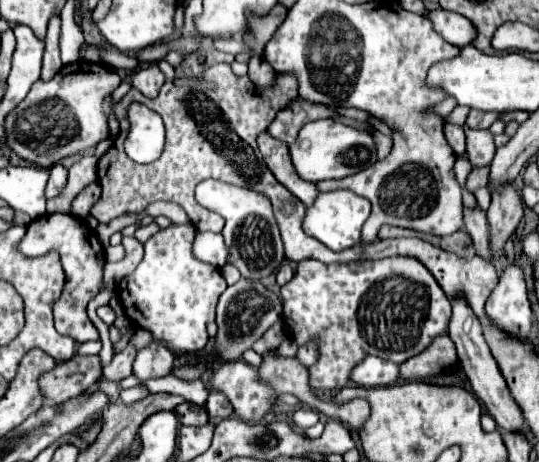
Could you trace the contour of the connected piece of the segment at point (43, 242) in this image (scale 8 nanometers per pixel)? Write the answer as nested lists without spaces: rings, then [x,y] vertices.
[[[48,214],[46,224],[40,224],[38,232],[38,250],[42,254],[56,250],[60,254],[64,272],[66,272],[66,286],[60,300],[54,304],[54,322],[56,330],[64,336],[70,336],[76,342],[98,340],[100,334],[96,326],[90,322],[86,314],[88,302],[98,294],[102,288],[102,268],[104,268],[104,248],[98,242],[96,230],[92,230],[84,220],[78,220],[72,214]]]

